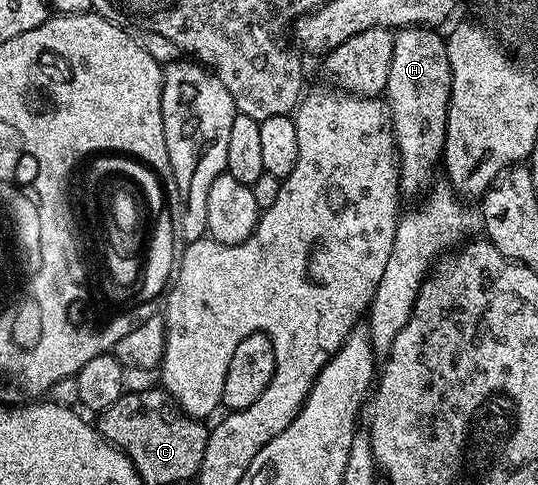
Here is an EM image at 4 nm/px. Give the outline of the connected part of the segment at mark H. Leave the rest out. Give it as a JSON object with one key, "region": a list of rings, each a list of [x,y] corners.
{"region":[[[406,26],[398,29],[393,36],[391,72],[387,76],[383,98],[397,145],[401,192],[405,196],[420,195],[434,181],[433,169],[436,166],[438,169],[445,152],[451,64],[447,64],[445,38],[437,33],[433,28]]]}

